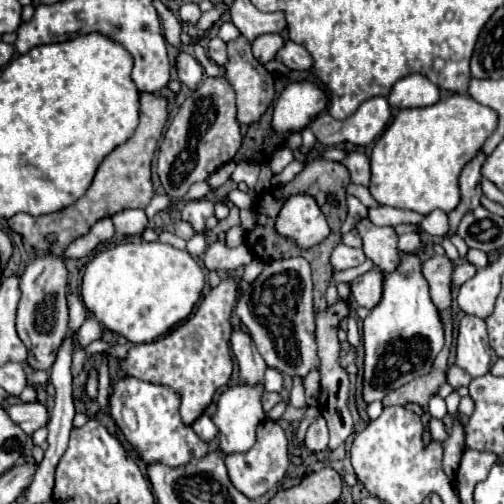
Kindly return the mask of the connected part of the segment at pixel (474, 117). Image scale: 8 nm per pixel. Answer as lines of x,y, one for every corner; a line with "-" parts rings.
452,94
448,98
442,98
440,102
424,108
406,108
400,110
398,116
392,120
392,124
384,130
384,134
376,140
370,156
372,164
372,178
370,178
370,194
378,204
414,210
420,214
430,214
432,210
440,208
444,212
450,212
460,202
460,190
458,190
458,176
466,162
474,158
474,154
482,148
486,138
494,132
498,124
496,112
492,108
478,104
466,94

